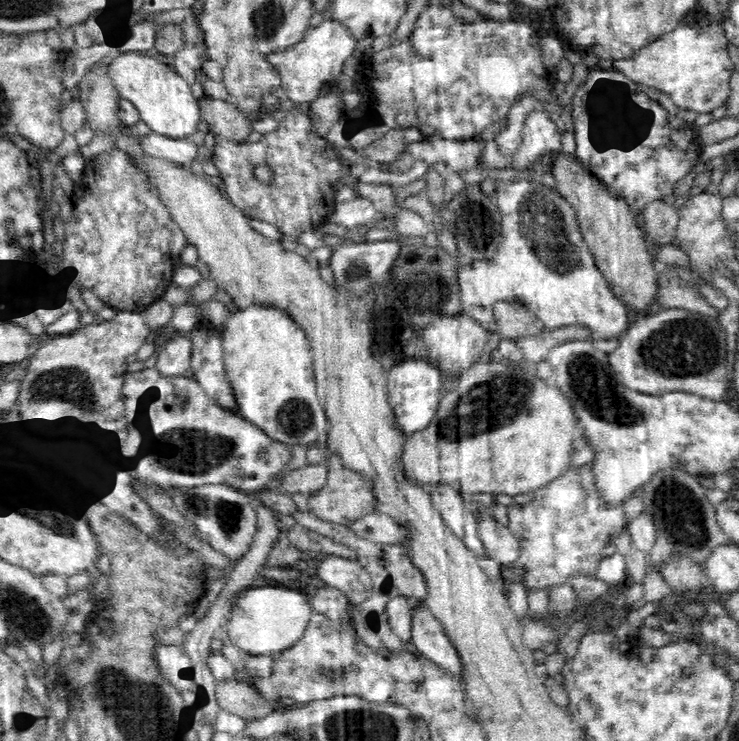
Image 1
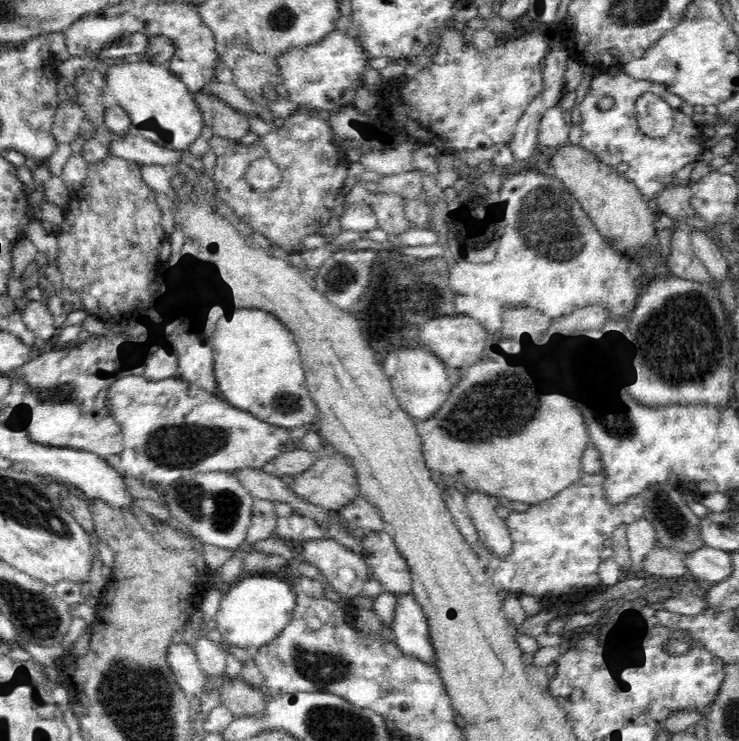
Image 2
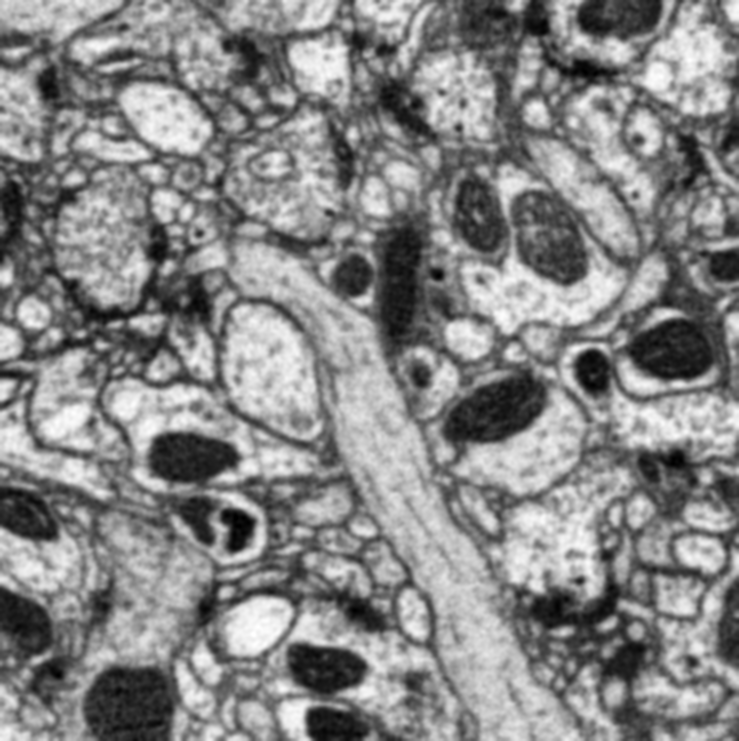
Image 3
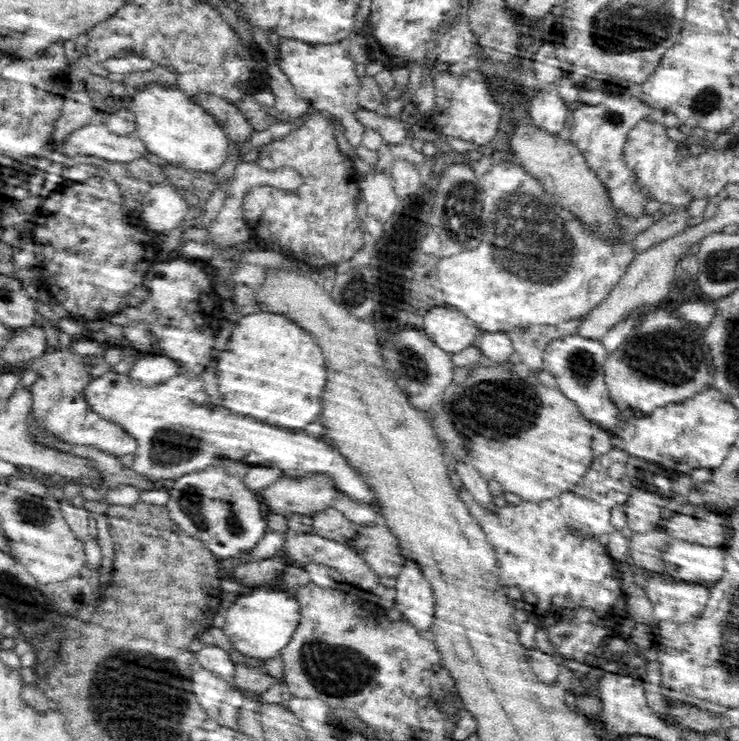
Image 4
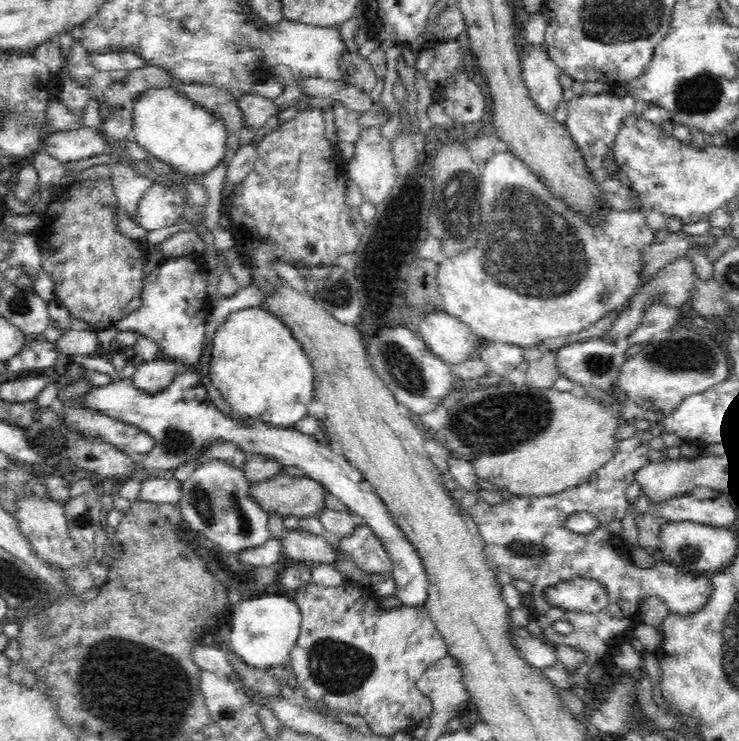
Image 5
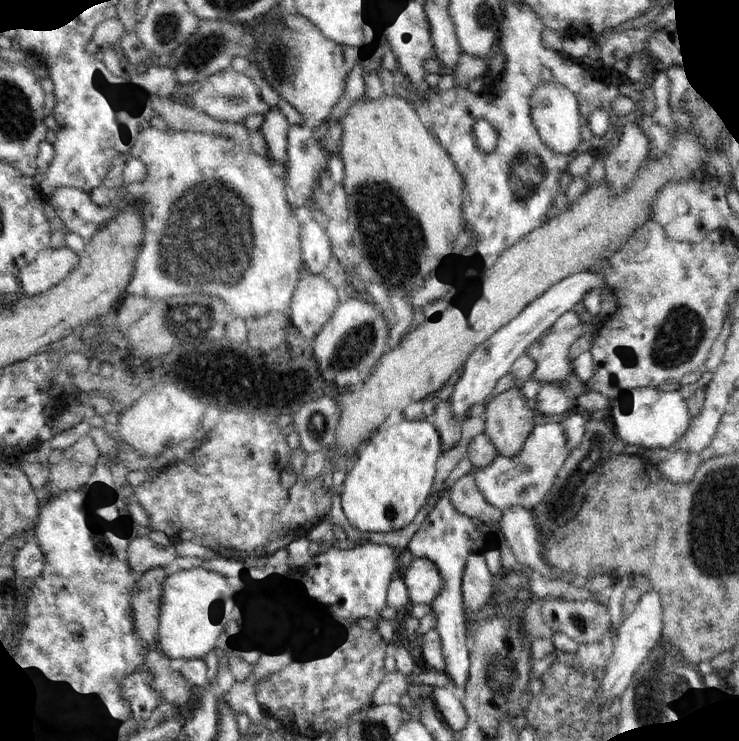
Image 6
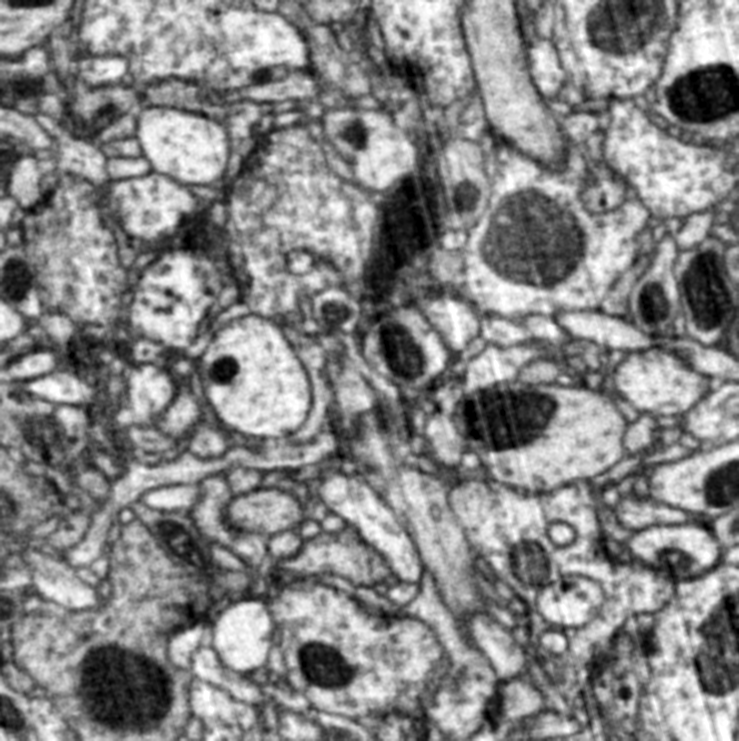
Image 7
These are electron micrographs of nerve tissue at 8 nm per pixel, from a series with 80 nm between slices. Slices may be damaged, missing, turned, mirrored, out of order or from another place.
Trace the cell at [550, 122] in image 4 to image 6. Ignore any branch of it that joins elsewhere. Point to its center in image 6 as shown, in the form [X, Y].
[51, 266]

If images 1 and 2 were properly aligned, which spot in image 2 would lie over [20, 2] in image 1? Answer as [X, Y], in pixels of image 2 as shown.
[9, 8]

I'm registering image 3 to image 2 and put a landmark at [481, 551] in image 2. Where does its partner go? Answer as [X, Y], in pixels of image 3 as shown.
[482, 547]

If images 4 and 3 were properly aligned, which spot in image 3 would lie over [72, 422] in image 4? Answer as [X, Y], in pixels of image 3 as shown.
[72, 424]

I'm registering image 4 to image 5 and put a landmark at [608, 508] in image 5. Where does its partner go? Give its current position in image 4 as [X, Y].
[597, 521]

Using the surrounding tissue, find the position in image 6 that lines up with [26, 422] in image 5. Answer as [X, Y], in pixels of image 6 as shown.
[488, 703]

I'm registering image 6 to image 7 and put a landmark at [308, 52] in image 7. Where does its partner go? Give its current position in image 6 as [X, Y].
[64, 503]

